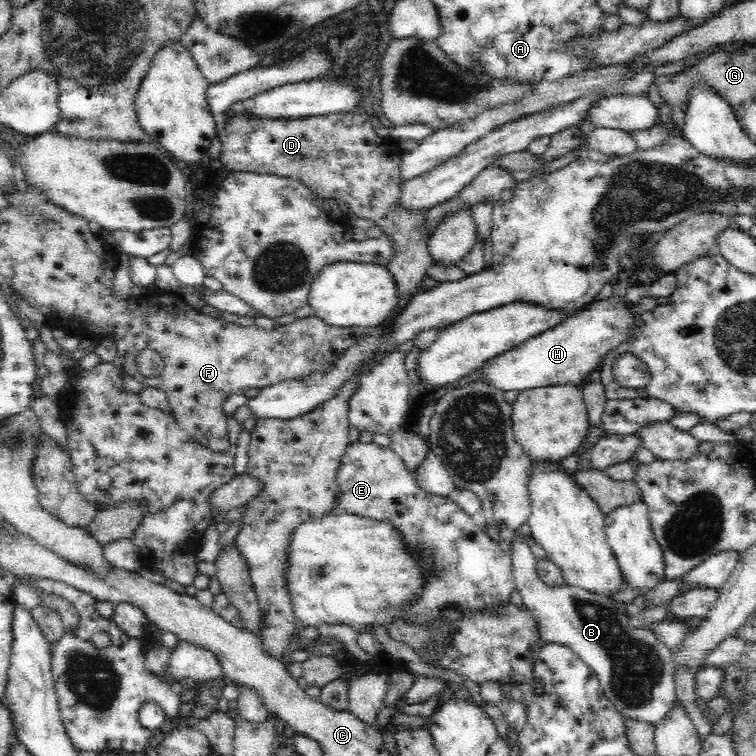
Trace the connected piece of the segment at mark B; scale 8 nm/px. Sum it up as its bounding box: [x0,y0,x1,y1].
[510,538,677,727]

